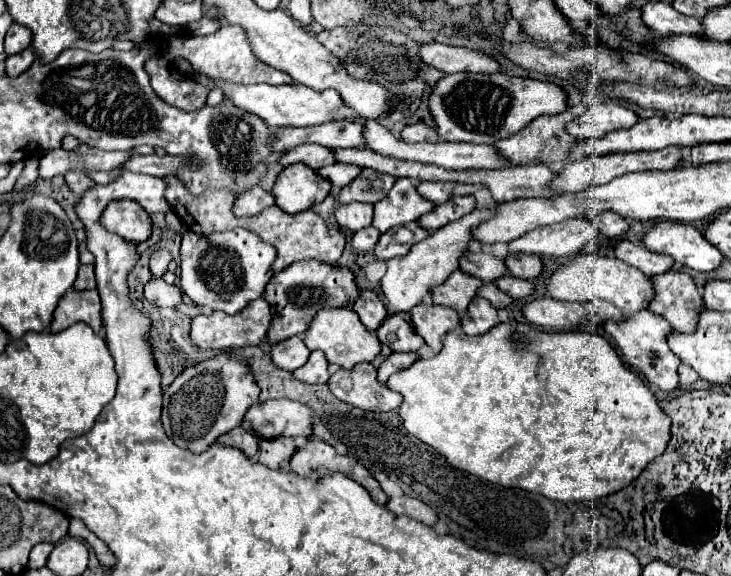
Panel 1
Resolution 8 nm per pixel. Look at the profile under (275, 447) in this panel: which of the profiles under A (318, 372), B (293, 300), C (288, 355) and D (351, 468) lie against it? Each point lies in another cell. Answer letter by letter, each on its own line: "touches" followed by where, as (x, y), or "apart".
A: apart
B: apart
C: apart
D: touches (293, 455)

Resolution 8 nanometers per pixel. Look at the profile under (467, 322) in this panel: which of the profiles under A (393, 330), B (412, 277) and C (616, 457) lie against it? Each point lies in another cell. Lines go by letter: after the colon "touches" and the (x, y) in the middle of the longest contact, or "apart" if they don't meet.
A: apart
B: apart
C: touches (477, 334)

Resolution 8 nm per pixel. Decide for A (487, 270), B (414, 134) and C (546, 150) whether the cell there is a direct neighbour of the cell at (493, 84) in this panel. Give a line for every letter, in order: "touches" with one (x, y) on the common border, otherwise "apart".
A: apart
B: touches (437, 132)
C: touches (529, 123)

